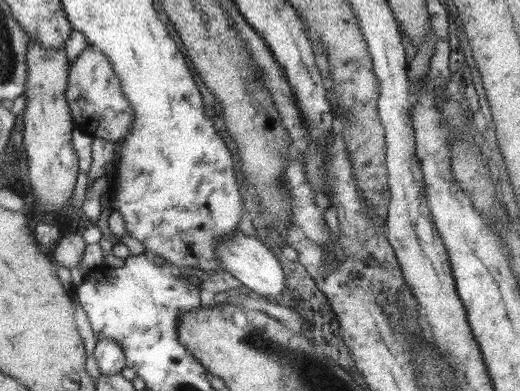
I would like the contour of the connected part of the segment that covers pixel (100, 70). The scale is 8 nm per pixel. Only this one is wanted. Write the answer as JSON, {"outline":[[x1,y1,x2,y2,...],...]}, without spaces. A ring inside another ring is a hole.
{"outline":[[88,44,68,68,66,99,74,127,81,132,90,134,91,138,104,138,109,142,119,144,121,140,129,135,129,129,133,127,134,110,122,91,120,78,116,75,105,53,97,50,94,46]]}

